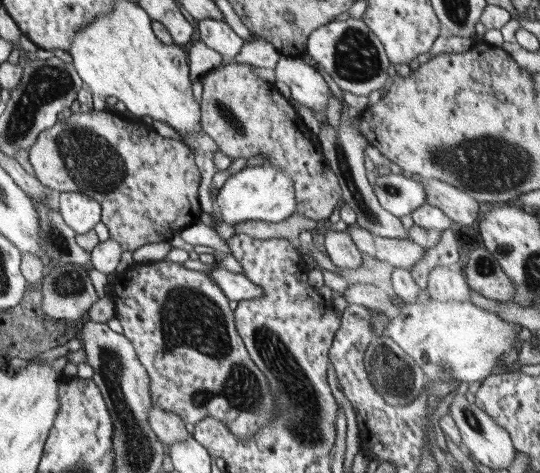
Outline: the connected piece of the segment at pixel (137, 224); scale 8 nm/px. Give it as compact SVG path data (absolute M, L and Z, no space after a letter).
M104 108L69 114L64 121L58 120L40 132L28 153L35 178L41 184L57 193L80 192L100 202L102 221L110 228L110 238L119 241L124 251L151 243L172 242L180 231L200 222L202 210L197 188L201 172L195 164L194 151L183 140L159 135L146 119L127 118Z

